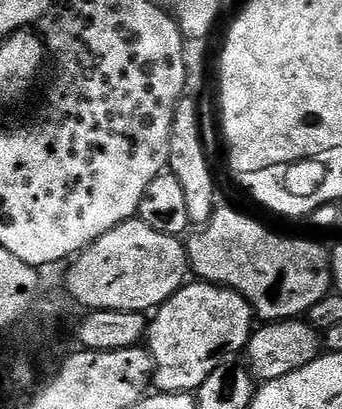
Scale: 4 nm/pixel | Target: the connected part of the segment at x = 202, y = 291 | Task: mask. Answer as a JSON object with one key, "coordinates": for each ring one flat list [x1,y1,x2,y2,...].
{"coordinates":[[184,283,183,287,174,292,160,308,154,309,147,325,145,347,151,353,153,384,159,392,194,393,195,389,201,386,201,382,209,378,211,371,219,367,220,357,227,354,222,352,227,352,230,348,246,349,251,338,253,313,251,305,241,293,234,292,232,288,221,288,217,284,191,283]]}

